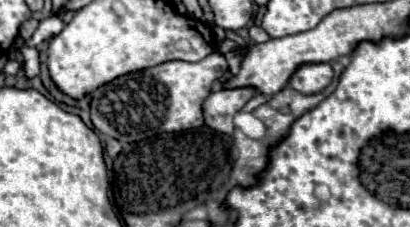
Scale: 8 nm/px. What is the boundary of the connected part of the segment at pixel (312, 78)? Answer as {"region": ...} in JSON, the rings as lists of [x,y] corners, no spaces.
{"region":[[[328,63],[324,65],[302,65],[290,77],[290,87],[294,91],[302,91],[304,95],[312,95],[314,91],[322,91],[331,83],[334,71]]]}

